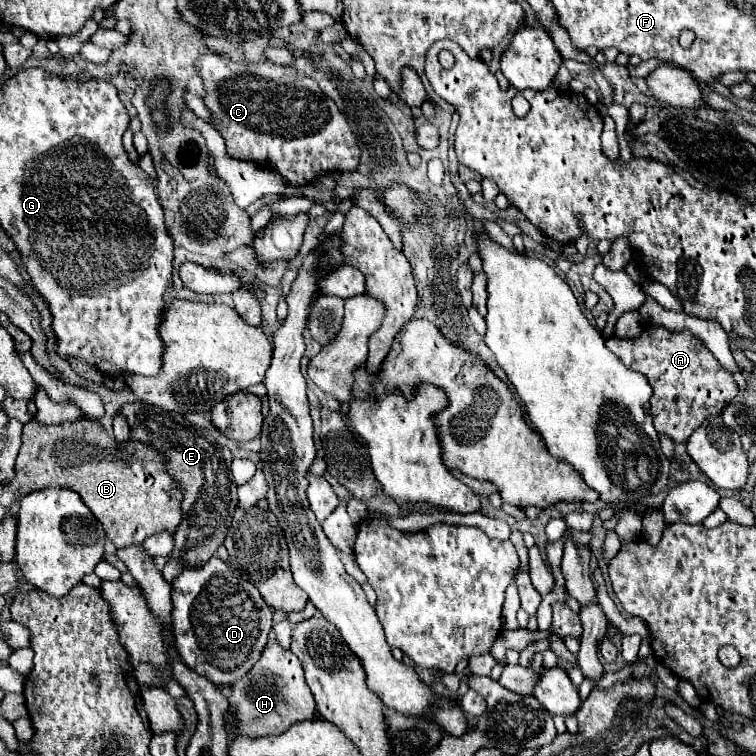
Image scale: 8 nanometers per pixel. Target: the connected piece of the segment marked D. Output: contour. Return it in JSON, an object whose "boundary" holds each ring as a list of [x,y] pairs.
{"boundary":[[[214,556],[212,562],[198,566],[198,570],[182,570],[180,576],[172,582],[172,602],[174,644],[178,648],[180,658],[184,658],[184,664],[196,674],[206,676],[216,686],[228,686],[240,680],[252,668],[252,664],[256,664],[272,628],[272,610],[260,598],[260,592],[244,578],[240,578],[240,574],[236,574],[226,562]]]}

